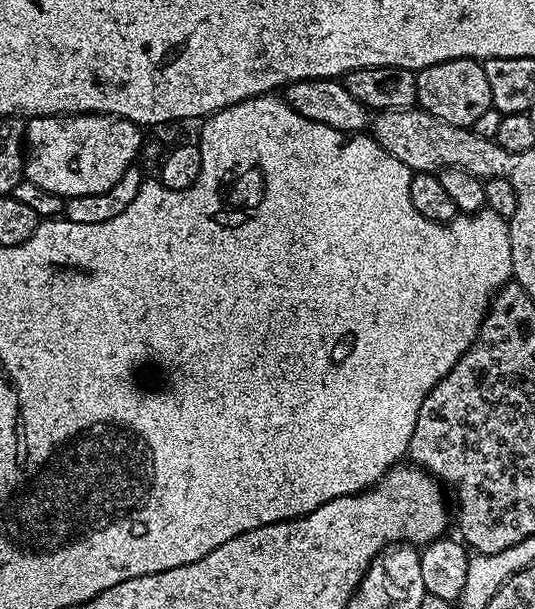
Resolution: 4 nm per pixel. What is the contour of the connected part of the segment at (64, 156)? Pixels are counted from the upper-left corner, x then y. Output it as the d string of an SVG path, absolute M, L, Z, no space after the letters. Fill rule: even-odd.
M89 112L78 116L33 116L26 124L26 159L23 179L50 190L65 198L82 194L102 194L114 186L126 174L126 170L137 163L142 152L140 140L141 125L121 116L101 116L99 112Z

